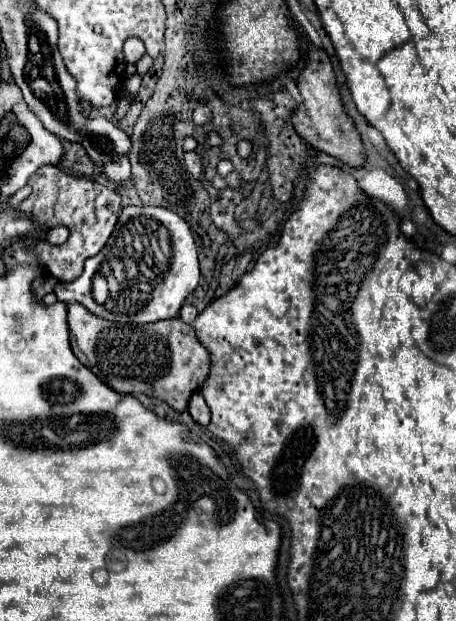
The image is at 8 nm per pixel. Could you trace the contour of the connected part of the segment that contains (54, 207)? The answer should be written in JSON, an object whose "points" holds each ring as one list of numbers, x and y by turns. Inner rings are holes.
{"points":[[54,165,40,167,28,179,28,185,32,187,32,195,22,201,20,209,24,213,30,213,36,219,36,223,42,223,48,227,66,225,70,229,70,237,64,245,50,245,50,243,36,245,36,253,44,269,48,269,48,273,58,281,70,283,82,273,84,261,96,255,112,235,114,225,118,221,118,213,120,213,120,195,118,191,110,191,108,187,98,185,90,179,70,177]]}

